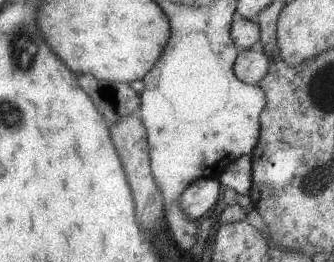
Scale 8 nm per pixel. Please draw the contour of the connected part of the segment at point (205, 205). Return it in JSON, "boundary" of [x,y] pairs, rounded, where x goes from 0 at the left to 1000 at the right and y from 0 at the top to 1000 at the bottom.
{"boundary":[[[599,676],[560,702],[530,763],[536,802],[560,824],[560,840],[584,847],[656,771],[656,706],[647,679],[632,676]]]}

